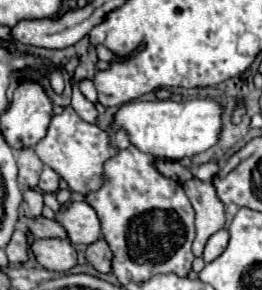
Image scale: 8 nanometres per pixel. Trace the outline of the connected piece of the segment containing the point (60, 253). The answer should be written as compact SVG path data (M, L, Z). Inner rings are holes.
M36 239L32 245L32 251L36 255L36 261L48 271L66 273L78 265L78 255L70 241Z

